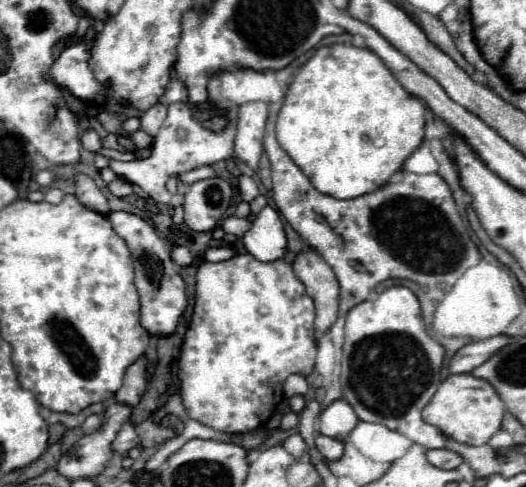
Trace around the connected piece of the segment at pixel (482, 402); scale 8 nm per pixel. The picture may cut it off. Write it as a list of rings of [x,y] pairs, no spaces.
[[[470,373],[450,375],[442,381],[432,401],[424,407],[422,419],[446,433],[448,437],[456,439],[464,445],[484,445],[498,429],[504,417],[504,401],[496,393],[496,389]]]

